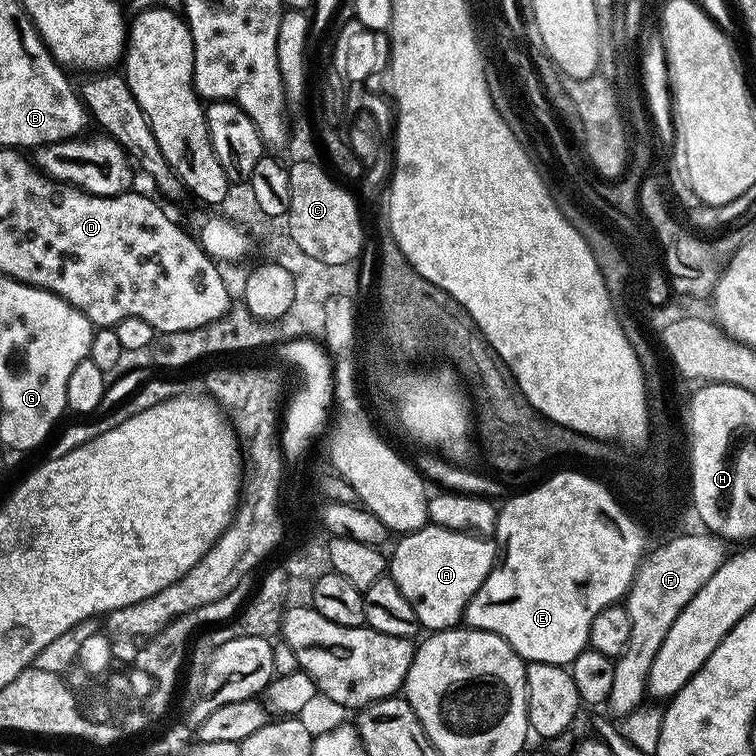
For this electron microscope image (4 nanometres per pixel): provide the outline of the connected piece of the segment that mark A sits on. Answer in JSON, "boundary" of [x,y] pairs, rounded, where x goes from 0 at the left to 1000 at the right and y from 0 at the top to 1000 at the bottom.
{"boundary":[[[573,692],[530,708],[525,714],[529,716],[519,735],[516,730],[516,761],[526,780],[532,780],[532,791],[548,802],[557,832],[574,837],[604,829],[614,803],[632,775],[643,770],[648,754],[656,750],[657,721],[639,708],[602,704]]]}

